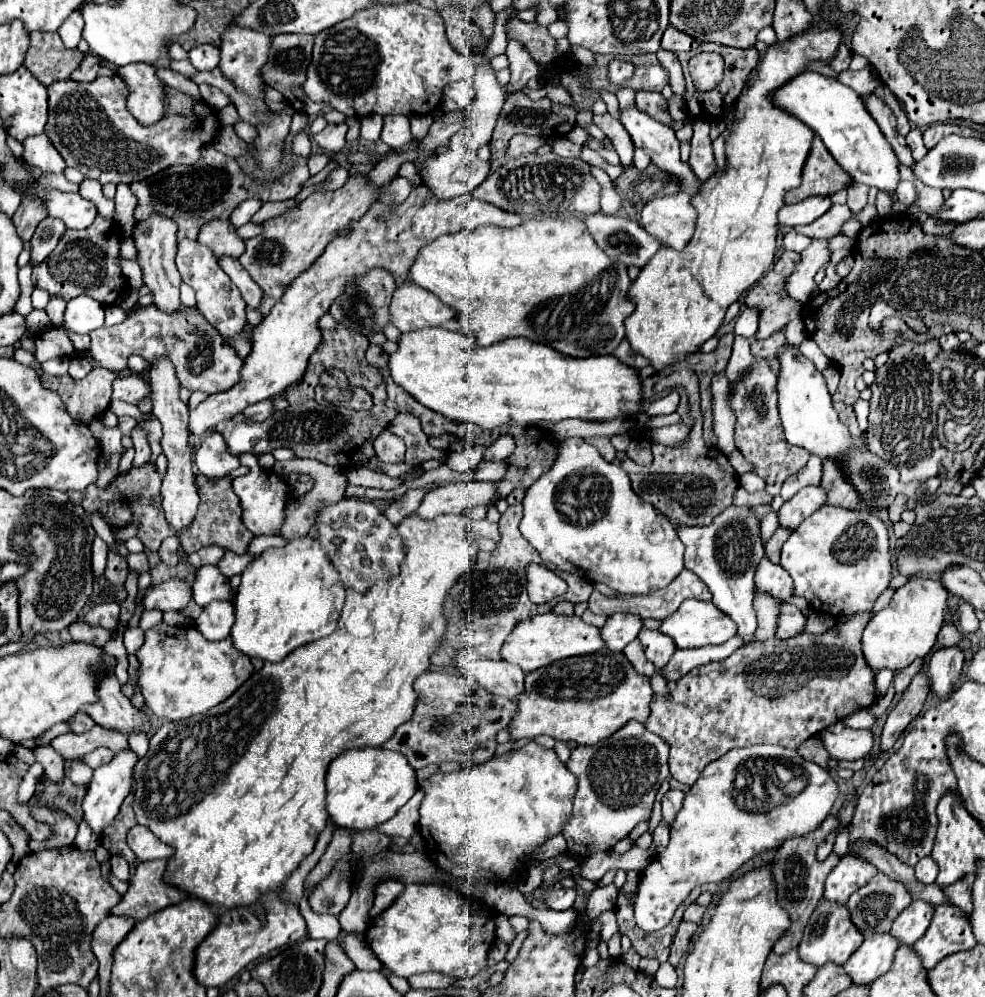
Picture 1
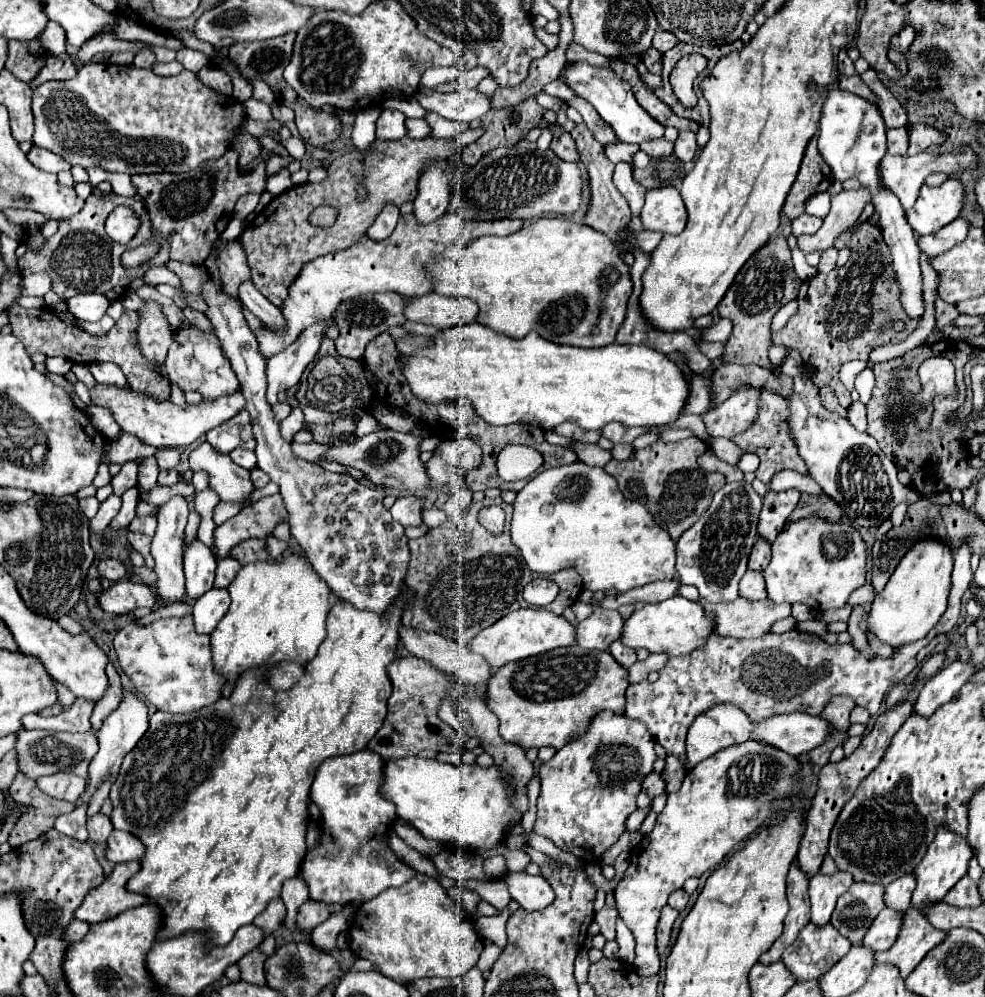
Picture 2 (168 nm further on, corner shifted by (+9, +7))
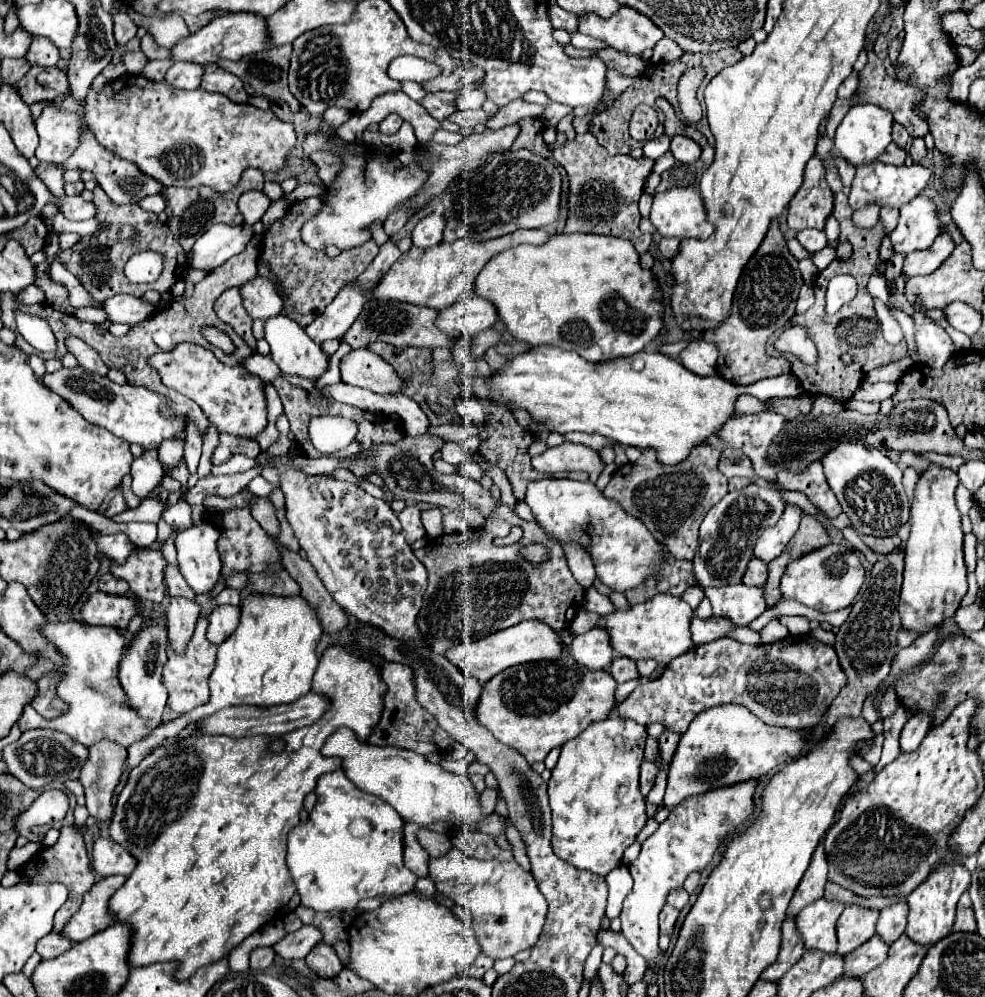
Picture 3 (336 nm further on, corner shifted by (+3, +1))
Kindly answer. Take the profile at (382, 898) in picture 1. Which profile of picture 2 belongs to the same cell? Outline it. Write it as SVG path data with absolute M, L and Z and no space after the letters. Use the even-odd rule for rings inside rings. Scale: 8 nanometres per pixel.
M363 749L345 757L325 759L315 773L311 785L311 801L317 803L321 811L321 835L317 845L307 851L299 877L309 889L309 899L321 903L349 903L349 901L369 901L389 887L401 887L405 881L415 877L415 869L405 865L393 849L387 847L387 835L395 821L395 805L379 795L379 785L383 781L383 759L381 755Z

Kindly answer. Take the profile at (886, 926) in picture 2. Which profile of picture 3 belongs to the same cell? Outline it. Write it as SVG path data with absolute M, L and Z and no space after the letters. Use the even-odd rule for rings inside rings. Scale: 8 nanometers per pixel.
M873 935L867 943L863 943L855 953L847 955L847 969L843 975L853 975L853 977L863 977L871 969L879 967L889 953L889 947L881 937Z

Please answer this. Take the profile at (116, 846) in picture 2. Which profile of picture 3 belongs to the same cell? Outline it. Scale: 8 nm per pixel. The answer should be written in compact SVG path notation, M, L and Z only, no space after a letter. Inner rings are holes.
M99 837L93 845L93 869L101 877L125 875L129 877L137 867L137 859L109 837Z

